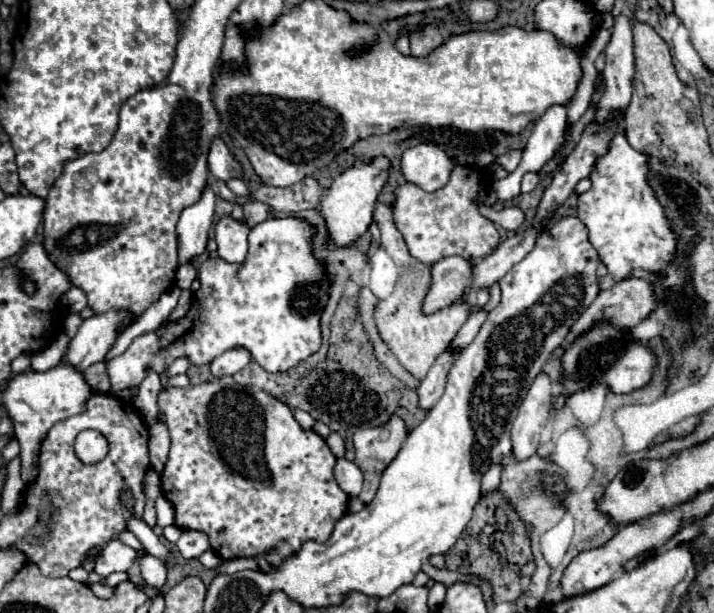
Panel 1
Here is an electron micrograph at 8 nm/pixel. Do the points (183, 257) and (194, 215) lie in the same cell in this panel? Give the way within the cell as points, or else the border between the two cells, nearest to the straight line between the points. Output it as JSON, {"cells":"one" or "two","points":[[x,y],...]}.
{"cells":"one","points":[[191,236]]}

